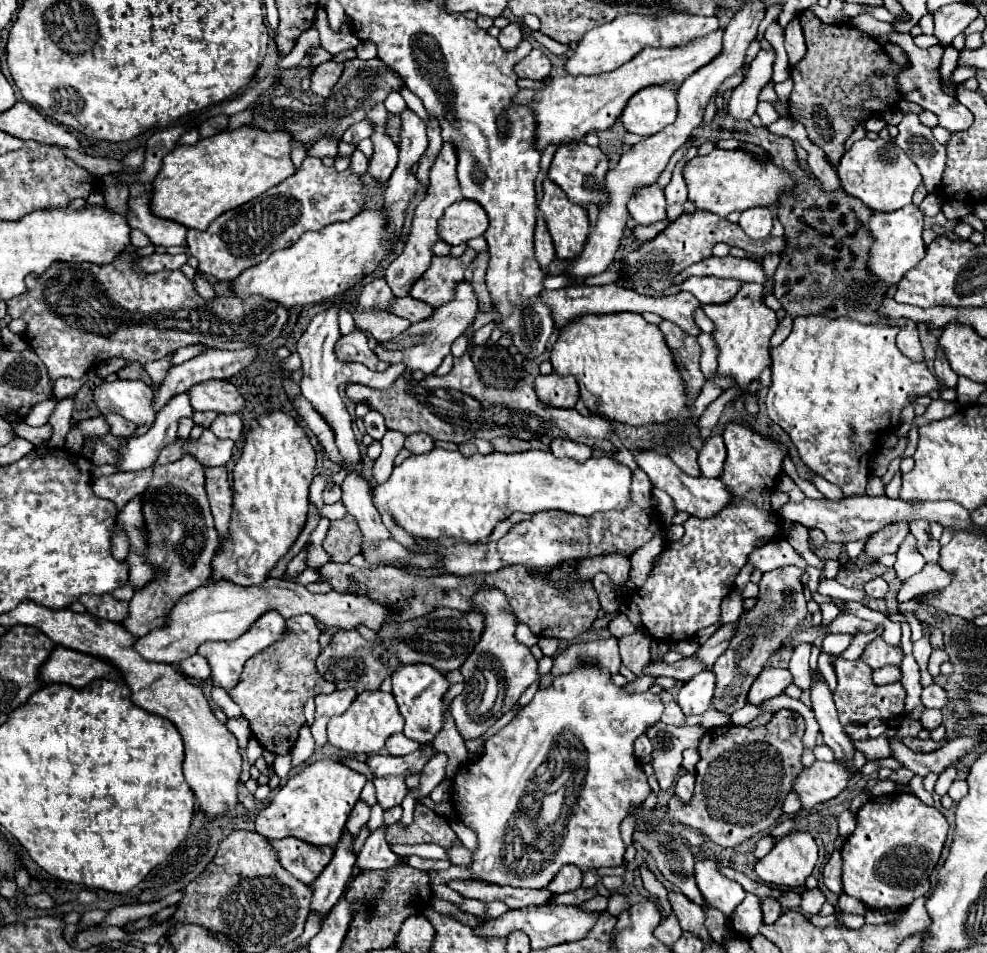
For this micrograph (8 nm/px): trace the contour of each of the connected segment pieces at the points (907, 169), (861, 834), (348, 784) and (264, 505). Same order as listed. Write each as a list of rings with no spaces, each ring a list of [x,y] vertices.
[[[881,137],[875,141],[861,139],[853,143],[853,147],[841,157],[837,175],[841,179],[841,187],[849,195],[861,199],[873,211],[893,211],[909,205],[913,191],[923,181],[917,165],[903,153],[903,149]]]
[[[891,793],[883,797],[869,799],[855,815],[857,827],[845,839],[841,847],[841,877],[843,877],[843,893],[863,901],[869,909],[899,909],[911,905],[917,897],[929,893],[929,875],[935,869],[941,849],[947,839],[949,823],[935,807],[923,805],[913,793]]]
[[[321,759],[311,763],[309,767],[305,767],[301,773],[297,773],[295,777],[291,777],[287,781],[285,787],[279,789],[279,793],[273,797],[271,805],[267,805],[255,819],[255,829],[259,835],[267,837],[267,839],[283,839],[283,837],[297,837],[309,845],[329,845],[335,847],[343,835],[343,827],[347,821],[349,811],[355,807],[355,803],[359,801],[359,793],[365,787],[367,779],[365,775],[349,769],[343,763],[331,761],[331,759]]]
[[[273,411],[257,417],[257,427],[245,435],[243,453],[233,467],[231,537],[229,541],[225,541],[221,553],[217,553],[213,559],[213,577],[209,579],[211,583],[227,579],[237,585],[259,585],[261,581],[267,579],[267,573],[291,549],[291,545],[295,543],[305,525],[309,513],[307,489],[313,481],[313,471],[315,471],[313,445],[309,443],[303,427],[299,427],[291,415],[283,411]]]

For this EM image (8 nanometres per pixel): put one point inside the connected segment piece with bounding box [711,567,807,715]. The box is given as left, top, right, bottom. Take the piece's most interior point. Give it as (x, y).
(766, 627)

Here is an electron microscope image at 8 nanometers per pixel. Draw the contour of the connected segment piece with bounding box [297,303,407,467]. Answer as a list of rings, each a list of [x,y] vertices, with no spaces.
[[[335,303],[331,309],[319,313],[311,325],[307,327],[307,331],[299,337],[297,341],[297,353],[303,361],[303,379],[301,379],[301,393],[315,405],[315,409],[327,419],[327,423],[331,427],[335,427],[335,441],[337,447],[343,453],[345,459],[345,467],[351,467],[355,463],[361,461],[361,447],[355,441],[353,429],[351,429],[351,415],[347,413],[341,397],[339,397],[339,385],[341,383],[363,383],[363,385],[371,385],[371,387],[387,387],[395,381],[395,377],[399,373],[403,373],[407,367],[403,363],[395,363],[391,365],[387,371],[383,373],[373,373],[371,369],[367,369],[363,363],[355,365],[355,363],[345,363],[339,361],[333,353],[333,347],[337,343],[337,339],[341,337],[339,333],[339,325],[337,325],[337,309],[343,307],[343,303]]]

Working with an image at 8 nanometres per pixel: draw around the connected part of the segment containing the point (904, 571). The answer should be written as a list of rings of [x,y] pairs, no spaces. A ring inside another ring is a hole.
[[[911,533],[901,541],[901,545],[899,545],[895,555],[897,555],[897,561],[895,561],[893,569],[895,569],[895,573],[897,573],[897,577],[901,581],[905,581],[911,575],[919,573],[923,569],[923,565],[925,565],[925,559],[917,551],[917,543],[915,543],[915,537]]]

